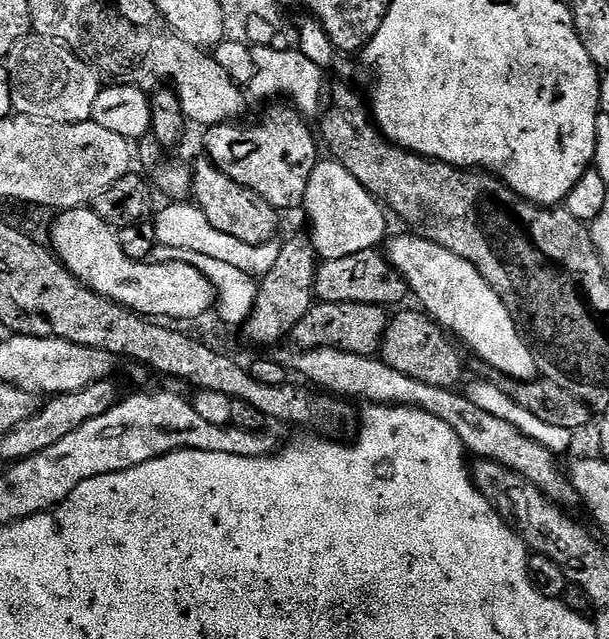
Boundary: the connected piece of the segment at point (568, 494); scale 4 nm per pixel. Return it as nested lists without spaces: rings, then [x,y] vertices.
[[[337,349],[299,351],[296,356],[295,371],[299,375],[304,375],[308,379],[304,379],[308,384],[320,383],[323,386],[320,388],[324,392],[336,397],[346,397],[351,401],[367,399],[363,401],[378,401],[383,405],[418,405],[432,411],[434,415],[442,417],[455,430],[457,437],[461,437],[464,448],[472,456],[479,459],[491,459],[494,463],[500,463],[509,469],[513,469],[513,473],[525,477],[525,481],[529,481],[534,487],[541,489],[541,493],[545,493],[547,498],[554,499],[560,505],[567,505],[567,502],[573,499],[570,478],[565,474],[564,468],[563,471],[559,468],[558,461],[560,460],[554,452],[535,441],[533,437],[527,437],[525,433],[521,433],[521,429],[517,429],[517,425],[509,425],[509,421],[501,421],[501,417],[493,417],[493,413],[485,413],[485,409],[473,405],[473,401],[469,401],[469,397],[465,393],[460,393],[450,387],[425,385],[421,381],[413,381],[413,377],[405,377],[405,373],[397,373],[397,369],[389,369],[389,365],[385,365],[382,358],[379,357],[354,355]]]

